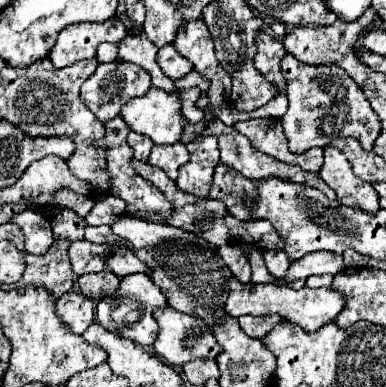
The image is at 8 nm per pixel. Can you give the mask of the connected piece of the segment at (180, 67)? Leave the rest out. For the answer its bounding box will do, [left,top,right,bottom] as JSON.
[157,44,193,80]

